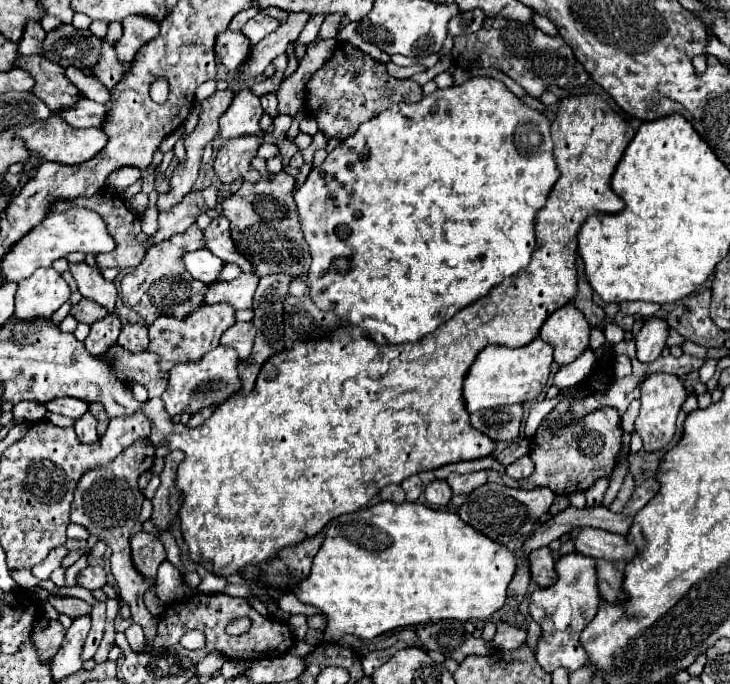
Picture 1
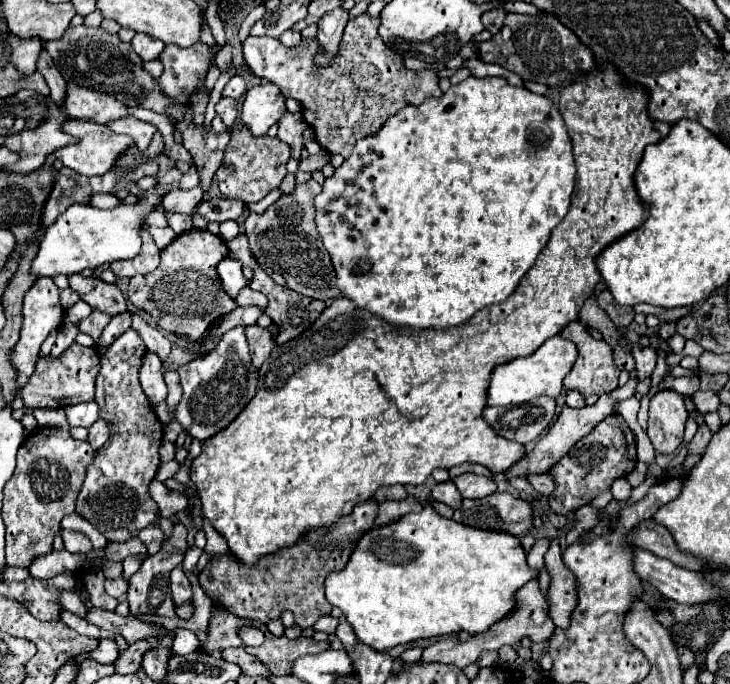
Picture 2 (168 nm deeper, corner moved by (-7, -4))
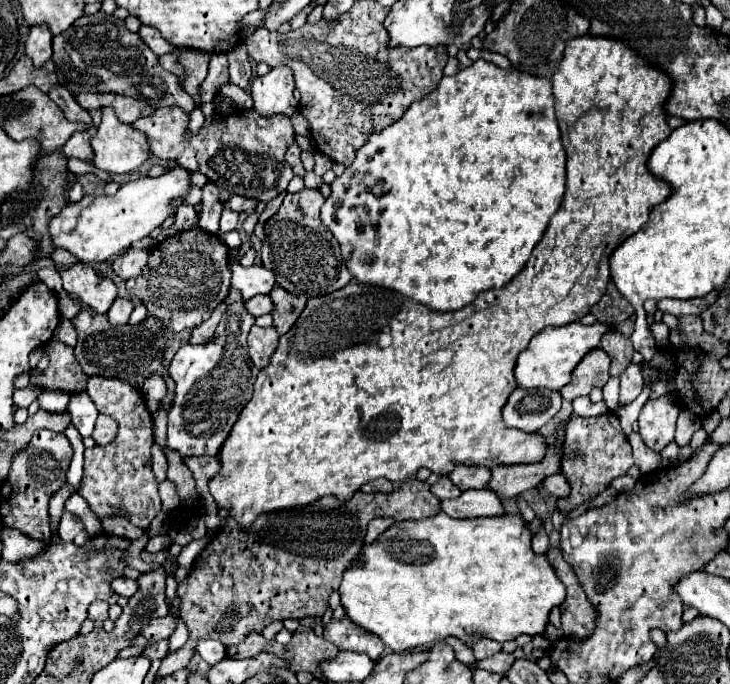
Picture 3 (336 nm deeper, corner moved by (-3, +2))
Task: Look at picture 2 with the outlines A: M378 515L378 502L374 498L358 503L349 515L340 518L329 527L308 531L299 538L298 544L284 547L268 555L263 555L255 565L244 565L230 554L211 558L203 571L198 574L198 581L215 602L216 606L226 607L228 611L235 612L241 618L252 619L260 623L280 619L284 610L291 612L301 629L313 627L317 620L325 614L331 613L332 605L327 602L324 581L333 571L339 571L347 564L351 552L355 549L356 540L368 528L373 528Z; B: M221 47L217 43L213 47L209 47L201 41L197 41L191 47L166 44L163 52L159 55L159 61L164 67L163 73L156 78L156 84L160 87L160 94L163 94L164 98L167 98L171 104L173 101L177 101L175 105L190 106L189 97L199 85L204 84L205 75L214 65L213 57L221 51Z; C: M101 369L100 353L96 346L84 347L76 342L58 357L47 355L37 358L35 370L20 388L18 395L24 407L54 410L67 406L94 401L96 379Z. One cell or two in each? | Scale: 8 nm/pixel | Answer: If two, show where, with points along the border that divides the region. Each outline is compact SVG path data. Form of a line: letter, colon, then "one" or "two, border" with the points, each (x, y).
A: one
B: one
C: one

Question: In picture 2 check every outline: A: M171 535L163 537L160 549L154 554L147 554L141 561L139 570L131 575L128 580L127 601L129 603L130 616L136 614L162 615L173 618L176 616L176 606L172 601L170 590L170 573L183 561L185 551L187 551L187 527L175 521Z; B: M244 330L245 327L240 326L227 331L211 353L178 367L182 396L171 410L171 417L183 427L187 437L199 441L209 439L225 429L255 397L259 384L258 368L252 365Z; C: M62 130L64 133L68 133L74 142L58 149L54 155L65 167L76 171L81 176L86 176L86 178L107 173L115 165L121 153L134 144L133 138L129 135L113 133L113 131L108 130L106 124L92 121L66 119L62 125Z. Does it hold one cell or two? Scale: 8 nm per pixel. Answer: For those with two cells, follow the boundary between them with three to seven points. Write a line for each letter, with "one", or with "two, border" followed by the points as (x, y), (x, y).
A: one
B: one
C: one

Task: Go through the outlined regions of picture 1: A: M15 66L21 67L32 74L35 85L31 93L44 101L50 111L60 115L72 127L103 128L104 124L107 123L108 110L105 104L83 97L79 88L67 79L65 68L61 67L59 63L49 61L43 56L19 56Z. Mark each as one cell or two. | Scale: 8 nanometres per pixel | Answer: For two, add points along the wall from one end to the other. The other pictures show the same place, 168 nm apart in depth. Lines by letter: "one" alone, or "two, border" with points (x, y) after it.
A: two, border (83, 98), (74, 106), (56, 113)

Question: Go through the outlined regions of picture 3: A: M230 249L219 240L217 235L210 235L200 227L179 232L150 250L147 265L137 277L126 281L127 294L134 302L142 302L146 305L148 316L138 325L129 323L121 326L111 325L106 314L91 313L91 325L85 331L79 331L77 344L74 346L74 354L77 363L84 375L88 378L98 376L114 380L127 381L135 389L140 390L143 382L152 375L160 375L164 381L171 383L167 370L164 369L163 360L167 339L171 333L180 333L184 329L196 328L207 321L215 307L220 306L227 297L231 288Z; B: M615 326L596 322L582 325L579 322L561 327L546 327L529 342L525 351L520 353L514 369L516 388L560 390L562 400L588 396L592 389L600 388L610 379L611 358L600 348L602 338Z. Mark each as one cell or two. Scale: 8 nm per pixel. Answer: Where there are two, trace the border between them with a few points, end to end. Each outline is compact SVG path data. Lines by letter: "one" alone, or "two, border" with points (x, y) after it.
A: two, border (148, 316), (155, 316), (170, 333)
B: two, border (599, 348), (590, 351), (574, 367), (570, 379), (560, 390)

